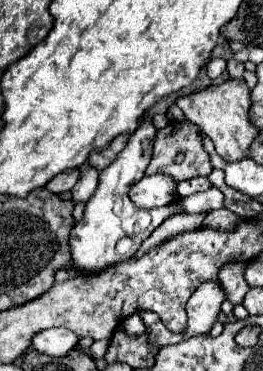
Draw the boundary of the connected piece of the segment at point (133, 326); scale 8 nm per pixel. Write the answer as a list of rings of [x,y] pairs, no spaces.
[[[132,315],[130,319],[126,319],[126,321],[124,321],[124,329],[126,329],[130,335],[140,335],[140,333],[146,331],[146,327],[144,327],[144,323],[142,323],[142,319],[140,319],[138,315]]]

